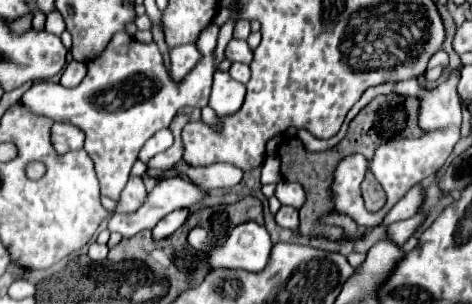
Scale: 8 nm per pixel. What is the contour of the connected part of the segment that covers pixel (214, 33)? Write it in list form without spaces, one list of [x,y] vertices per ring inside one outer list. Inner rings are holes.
[[[210,24],[208,28],[204,28],[200,32],[200,36],[196,40],[196,48],[200,50],[202,58],[182,78],[182,82],[176,82],[168,74],[156,42],[142,44],[142,42],[134,40],[130,34],[126,34],[126,32],[116,32],[112,36],[112,40],[108,42],[108,46],[102,50],[102,54],[98,54],[96,58],[90,58],[90,60],[85,62],[87,74],[80,86],[76,86],[76,88],[64,88],[64,86],[54,84],[54,82],[36,82],[22,96],[20,102],[24,102],[24,106],[28,106],[32,112],[36,112],[40,116],[48,116],[54,122],[70,122],[70,124],[74,124],[74,126],[78,126],[78,128],[84,130],[84,134],[86,134],[84,150],[88,152],[88,156],[96,164],[96,176],[100,180],[100,192],[102,192],[102,196],[108,196],[114,202],[118,202],[120,192],[124,190],[124,186],[128,182],[130,168],[138,160],[138,152],[146,144],[146,140],[150,136],[154,136],[158,130],[168,128],[168,122],[172,122],[174,114],[182,106],[204,108],[208,104],[210,86],[212,86],[212,74],[216,70],[214,68],[216,40],[218,40],[218,26],[216,24]]]

